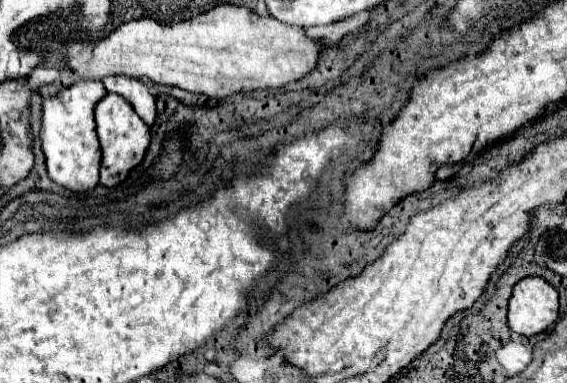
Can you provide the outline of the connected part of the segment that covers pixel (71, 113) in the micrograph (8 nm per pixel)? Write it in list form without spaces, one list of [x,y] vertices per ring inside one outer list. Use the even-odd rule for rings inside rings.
[[[77,81],[43,101],[43,121],[39,137],[47,159],[47,173],[55,183],[71,191],[87,191],[99,183],[101,149],[95,133],[93,115],[87,115],[89,103],[93,103],[93,99],[95,97],[91,87],[83,85],[83,81]]]

